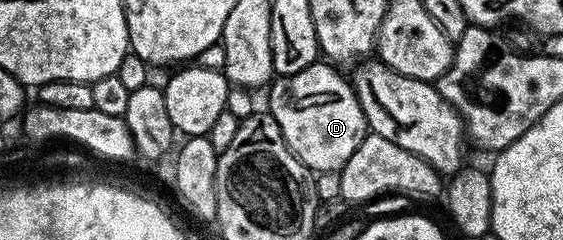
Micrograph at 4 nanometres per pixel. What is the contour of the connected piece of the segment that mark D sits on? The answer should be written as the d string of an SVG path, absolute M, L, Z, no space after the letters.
M315 63L296 75L278 77L268 89L268 112L276 119L286 146L315 174L341 171L368 135L366 116L353 84L333 68L337 69L330 63Z

